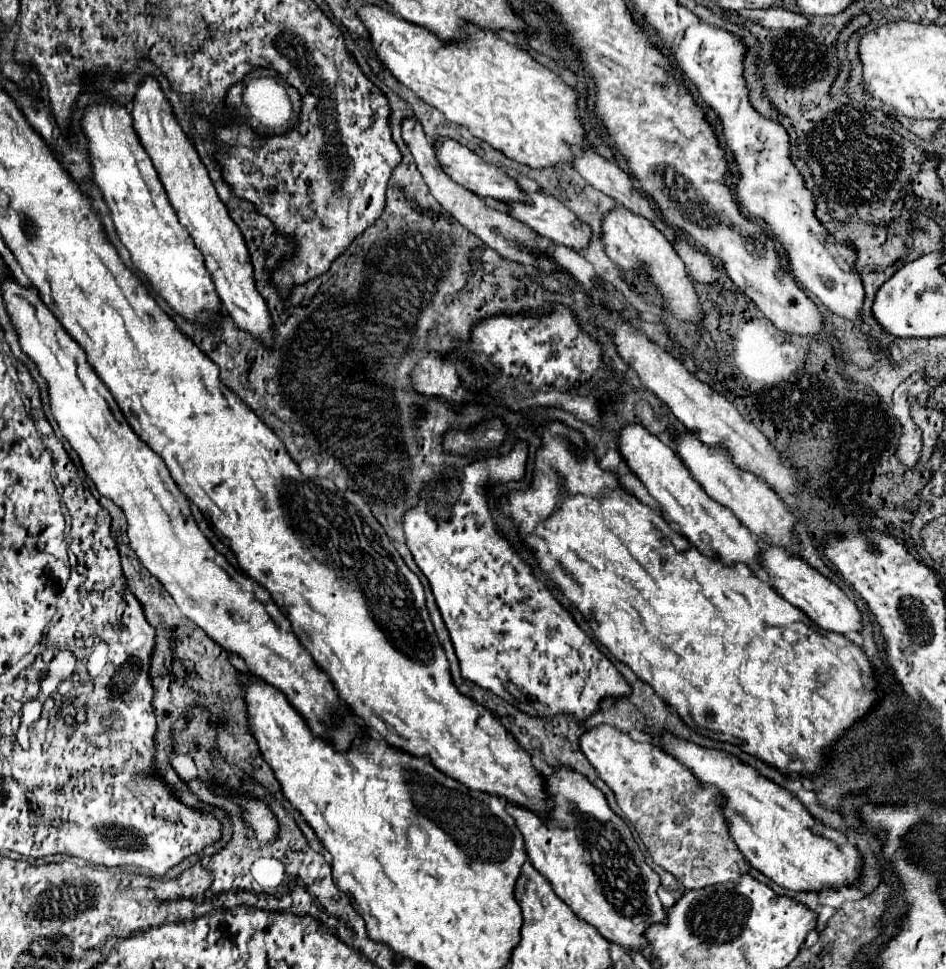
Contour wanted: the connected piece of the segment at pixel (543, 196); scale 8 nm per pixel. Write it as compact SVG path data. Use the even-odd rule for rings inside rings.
M527 193L531 205L509 205L509 213L537 231L541 237L551 239L557 245L569 249L585 249L591 241L591 227L583 223L575 213L571 213L561 201L549 197L547 193Z

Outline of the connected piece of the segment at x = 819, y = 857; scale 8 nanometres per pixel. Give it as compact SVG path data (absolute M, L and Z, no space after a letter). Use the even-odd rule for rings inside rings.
M663 733L661 743L677 761L687 765L699 781L723 791L727 797L723 815L729 823L729 833L753 869L791 891L817 893L821 889L853 887L859 883L863 859L857 845L841 831L817 821L795 795L723 751L681 741L671 733Z

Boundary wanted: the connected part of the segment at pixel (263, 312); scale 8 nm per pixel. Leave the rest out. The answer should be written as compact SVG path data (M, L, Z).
M147 77L135 95L133 101L133 129L137 131L141 145L145 147L147 155L153 161L153 167L157 169L157 175L167 191L167 197L181 221L183 227L193 237L195 247L203 253L205 267L209 269L215 289L235 319L237 327L251 331L251 335L259 337L263 343L267 343L271 333L271 315L267 309L267 303L255 289L253 279L253 267L249 259L249 251L245 245L245 239L239 231L239 227L233 223L233 219L227 213L227 207L221 203L221 199L215 193L215 187L207 175L205 165L201 163L195 147L187 139L187 135L181 131L169 101L165 99L159 83L153 77Z

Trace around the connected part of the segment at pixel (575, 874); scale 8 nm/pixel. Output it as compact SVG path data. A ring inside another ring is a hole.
M557 767L551 777L545 777L547 781L547 795L553 799L555 809L551 811L549 825L535 813L517 807L507 805L507 811L515 817L519 831L525 839L525 849L531 865L553 885L553 891L561 901L565 901L573 913L593 925L601 937L605 937L611 943L617 943L625 951L643 951L647 947L645 931L655 923L667 923L665 907L659 901L657 889L659 889L659 875L645 863L643 853L639 851L639 845L635 843L631 829L627 823L617 817L605 795L593 787L583 775L567 769Z

